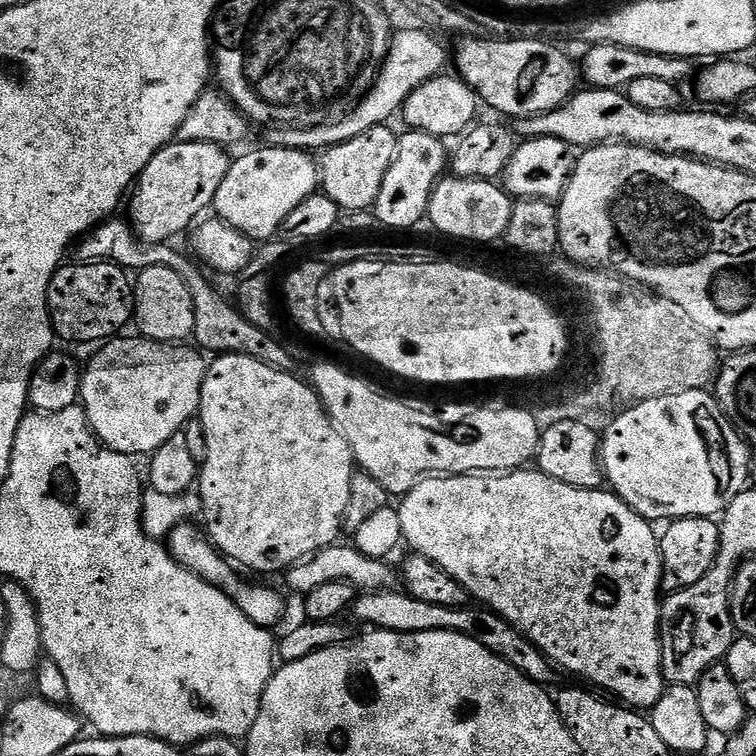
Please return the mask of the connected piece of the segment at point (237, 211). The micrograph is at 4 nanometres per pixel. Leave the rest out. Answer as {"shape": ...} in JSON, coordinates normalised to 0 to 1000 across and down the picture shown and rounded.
{"shape":[[[348,194],[308,210],[283,266],[284,284],[336,320],[361,316],[378,287],[421,254],[421,217],[409,202],[393,196]]]}

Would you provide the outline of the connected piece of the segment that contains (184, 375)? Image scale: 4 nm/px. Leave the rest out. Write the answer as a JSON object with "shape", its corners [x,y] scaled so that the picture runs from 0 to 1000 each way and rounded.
{"shape":[[[194,447],[164,448],[142,451],[134,459],[138,462],[116,483],[110,483],[104,533],[114,548],[116,562],[134,587],[163,603],[196,606],[209,595],[209,590],[214,590],[214,585],[241,571],[249,557],[263,546],[272,476],[269,476],[271,472],[263,464],[247,466],[243,458],[213,455]]]}

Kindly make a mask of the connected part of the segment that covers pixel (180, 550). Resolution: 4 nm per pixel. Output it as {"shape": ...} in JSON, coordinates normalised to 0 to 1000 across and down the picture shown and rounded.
{"shape":[[[250,690],[235,696],[226,704],[220,716],[220,724],[228,737],[246,754],[257,758],[261,769],[269,770],[287,784],[304,790],[315,802],[315,807],[320,807],[320,812],[331,817],[331,823],[356,833],[364,832],[364,825],[374,817],[376,808],[381,804],[374,786],[354,772],[327,772],[325,769],[317,767],[319,758],[286,729],[286,724],[280,721],[274,708],[263,697],[259,700],[259,696],[258,692]]]}

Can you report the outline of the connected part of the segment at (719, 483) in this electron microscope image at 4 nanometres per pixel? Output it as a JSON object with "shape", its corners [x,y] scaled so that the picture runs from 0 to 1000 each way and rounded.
{"shape":[[[926,513],[911,516],[905,521],[860,526],[857,530],[827,538],[819,548],[811,549],[807,557],[810,557],[810,562],[800,571],[796,571],[794,577],[794,616],[798,634],[808,649],[813,651],[820,660],[829,664],[843,680],[851,683],[858,690],[869,690],[868,688],[888,690],[890,688],[901,688],[909,683],[951,684],[960,675],[960,669],[966,669],[966,664],[971,664],[974,655],[991,644],[989,623],[995,619],[996,594],[989,583],[975,571],[974,565],[968,562],[962,548],[952,541],[952,534],[940,517]]]}

